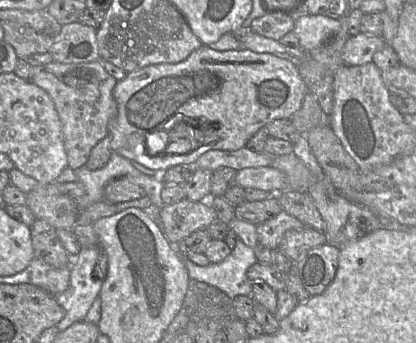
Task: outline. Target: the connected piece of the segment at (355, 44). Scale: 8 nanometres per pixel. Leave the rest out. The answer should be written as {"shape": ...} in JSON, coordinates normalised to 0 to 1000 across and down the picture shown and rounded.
{"shape":[[[863,96],[844,105],[822,149],[827,190],[875,190],[894,178],[904,149],[918,143],[928,122],[918,108]]]}

